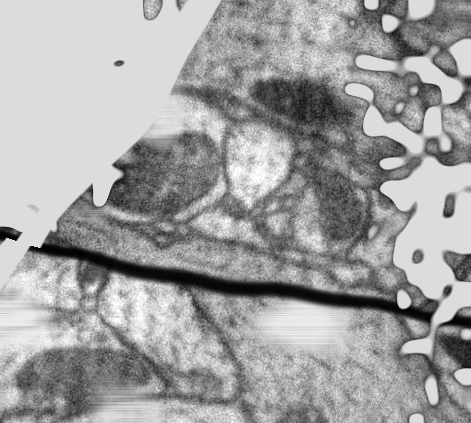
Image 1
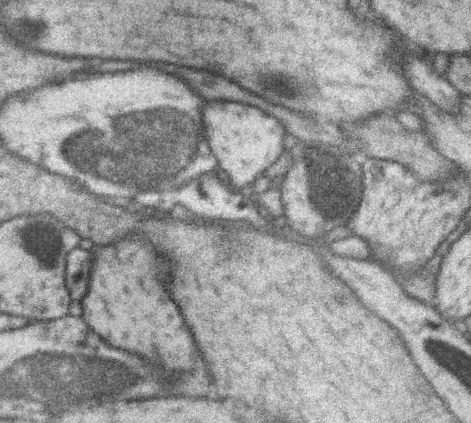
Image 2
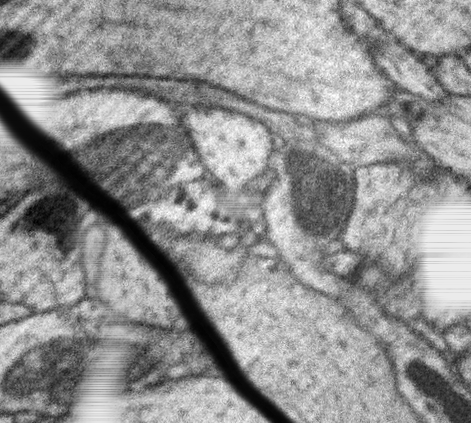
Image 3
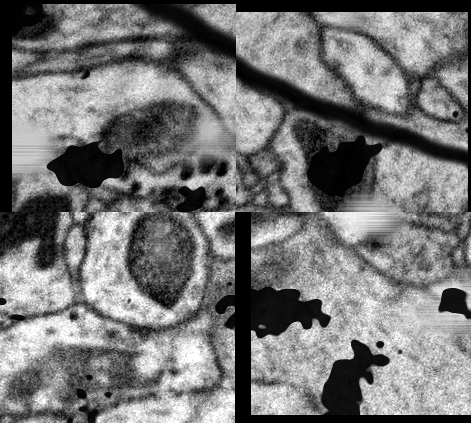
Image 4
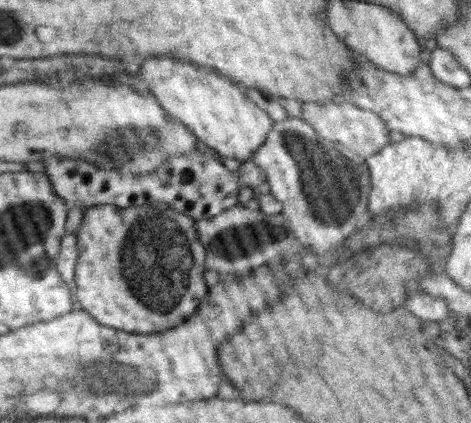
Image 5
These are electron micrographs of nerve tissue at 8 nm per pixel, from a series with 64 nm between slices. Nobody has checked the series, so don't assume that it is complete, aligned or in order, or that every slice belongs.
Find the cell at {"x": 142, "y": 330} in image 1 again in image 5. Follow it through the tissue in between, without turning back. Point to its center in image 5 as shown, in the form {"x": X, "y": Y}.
{"x": 140, "y": 270}

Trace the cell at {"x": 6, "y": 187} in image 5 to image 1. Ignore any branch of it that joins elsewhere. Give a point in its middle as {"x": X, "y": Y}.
{"x": 37, "y": 264}

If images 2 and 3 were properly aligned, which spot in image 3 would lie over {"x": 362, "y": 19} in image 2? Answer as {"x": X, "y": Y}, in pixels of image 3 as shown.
{"x": 359, "y": 22}

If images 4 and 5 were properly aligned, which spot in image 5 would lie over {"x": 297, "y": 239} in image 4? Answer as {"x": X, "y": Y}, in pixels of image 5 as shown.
{"x": 274, "y": 264}

